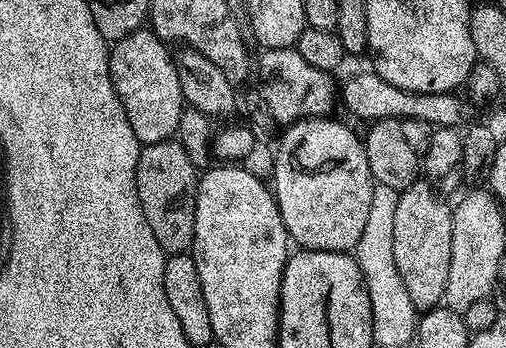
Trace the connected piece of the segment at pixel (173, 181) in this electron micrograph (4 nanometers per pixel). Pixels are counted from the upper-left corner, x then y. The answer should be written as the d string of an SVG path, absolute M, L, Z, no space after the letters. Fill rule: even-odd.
M173 138L159 143L148 143L142 147L136 161L136 189L144 217L152 225L156 241L167 256L185 255L194 246L196 225L196 193L198 192L199 168L188 161L188 153Z

